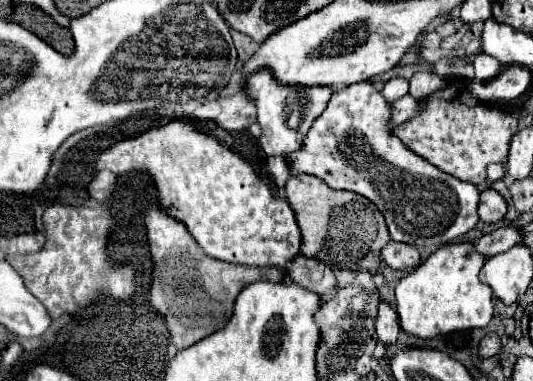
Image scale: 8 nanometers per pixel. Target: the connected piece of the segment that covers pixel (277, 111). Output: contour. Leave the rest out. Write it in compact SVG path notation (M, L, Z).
M261 69L255 75L251 75L247 85L247 95L255 99L257 105L257 121L261 125L261 147L267 155L281 155L287 157L293 151L299 151L303 147L303 141L309 133L311 123L321 115L321 111L327 107L331 99L329 87L285 87L275 81L275 77Z

